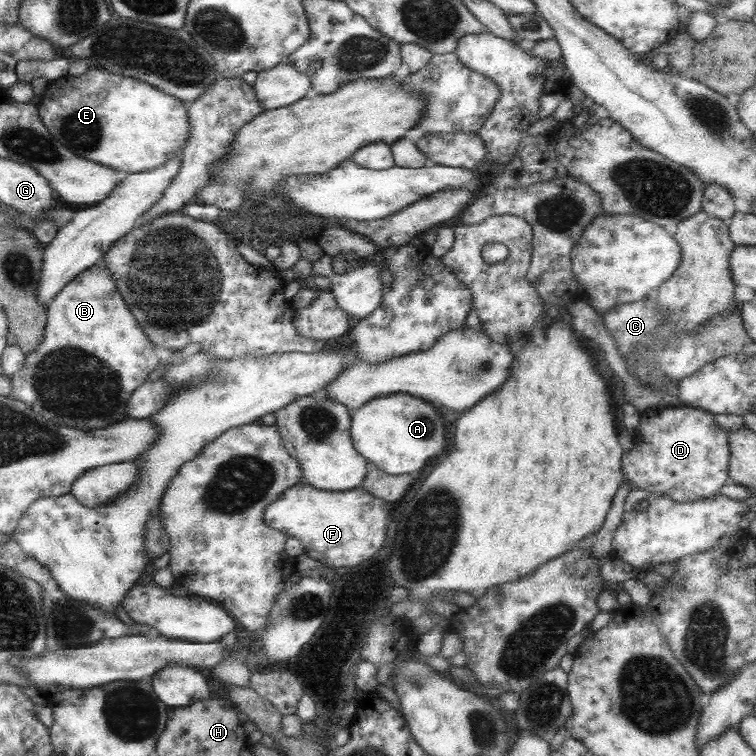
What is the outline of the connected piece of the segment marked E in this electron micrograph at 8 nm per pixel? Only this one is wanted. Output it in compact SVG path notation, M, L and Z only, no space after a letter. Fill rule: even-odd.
M89 68L77 77L67 74L58 80L47 82L37 111L55 140L85 160L114 168L114 171L122 176L147 172L163 166L175 155L181 155L190 136L188 109L181 100L156 90L154 85L147 82L104 69Z

